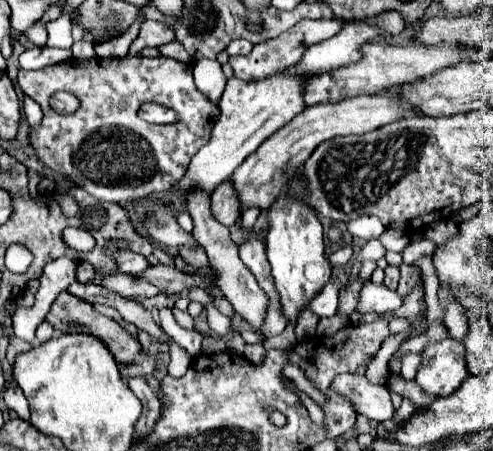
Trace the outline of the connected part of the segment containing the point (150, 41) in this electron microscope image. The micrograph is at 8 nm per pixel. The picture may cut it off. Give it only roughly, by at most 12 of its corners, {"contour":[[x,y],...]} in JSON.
{"contour":[[143,20],[131,54],[175,40],[169,24]]}

